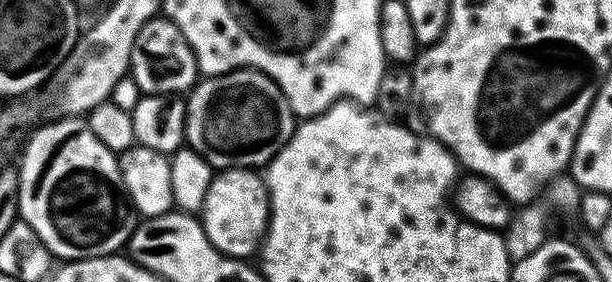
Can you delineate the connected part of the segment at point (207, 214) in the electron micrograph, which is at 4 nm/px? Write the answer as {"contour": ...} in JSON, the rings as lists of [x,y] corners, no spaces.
{"contour":[[[226,168],[218,171],[207,190],[199,219],[211,246],[215,246],[222,254],[238,258],[252,257],[252,252],[254,255],[260,249],[269,226],[269,194],[264,179],[256,171],[247,168]]]}

